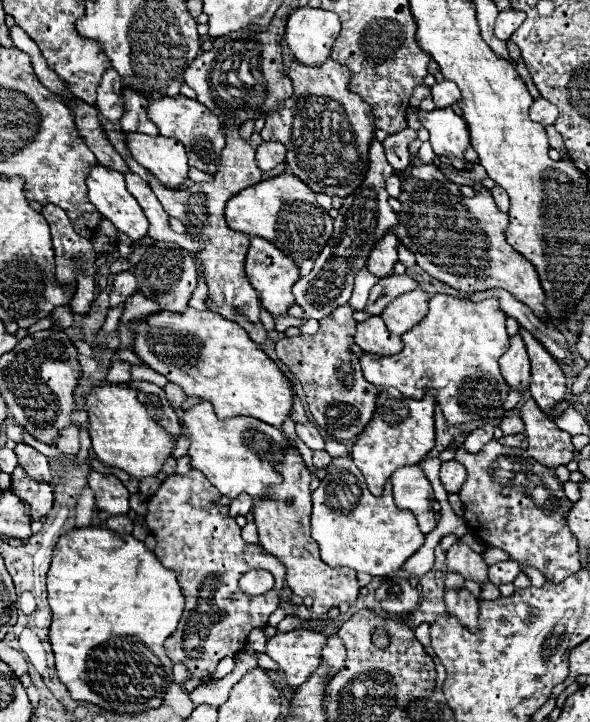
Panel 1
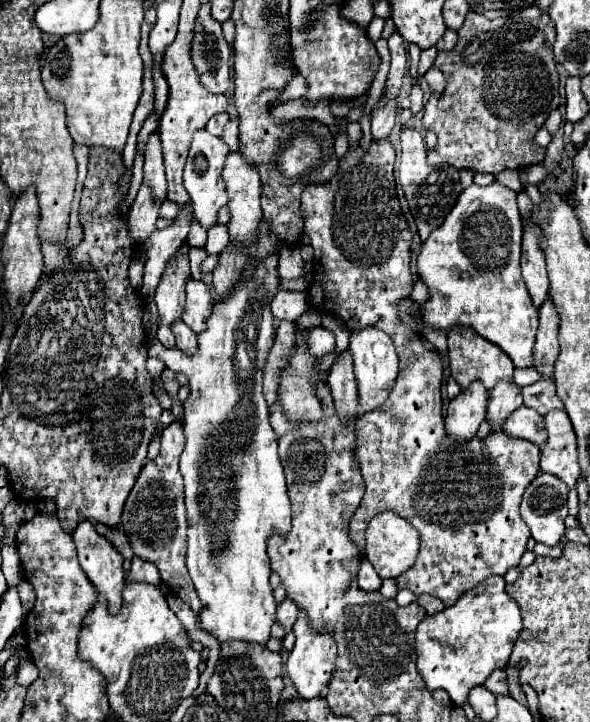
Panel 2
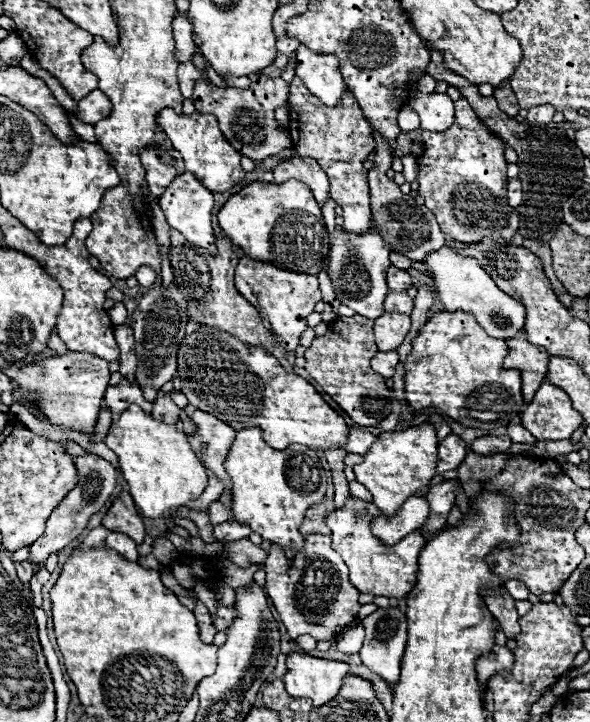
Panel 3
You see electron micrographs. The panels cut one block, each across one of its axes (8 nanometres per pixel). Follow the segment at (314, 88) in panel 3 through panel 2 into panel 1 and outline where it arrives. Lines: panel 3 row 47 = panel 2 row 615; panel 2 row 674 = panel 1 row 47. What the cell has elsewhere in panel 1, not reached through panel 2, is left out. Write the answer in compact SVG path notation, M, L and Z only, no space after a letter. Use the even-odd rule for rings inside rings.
M300 6L288 16L286 42L294 58L308 66L322 64L340 32L340 20L334 12Z

